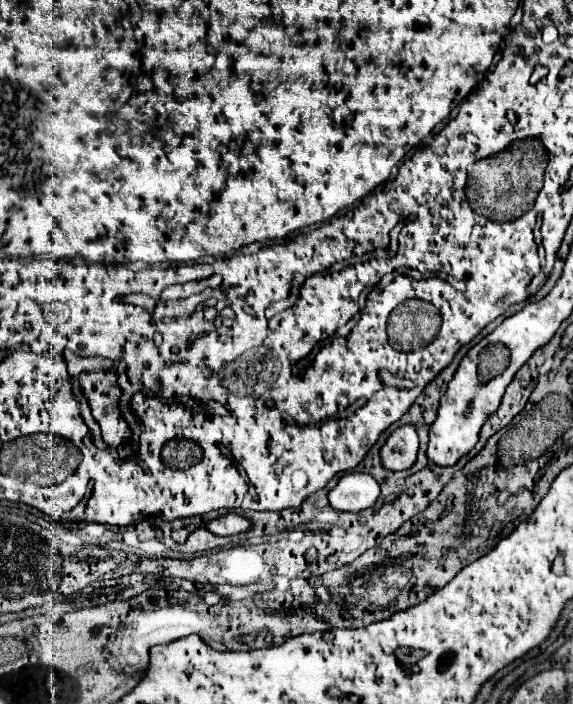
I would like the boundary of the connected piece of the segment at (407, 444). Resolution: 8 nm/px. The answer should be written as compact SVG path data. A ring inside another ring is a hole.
M413 424L399 426L381 448L383 466L389 470L407 470L417 460L419 436Z

